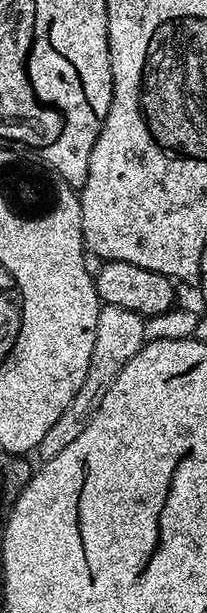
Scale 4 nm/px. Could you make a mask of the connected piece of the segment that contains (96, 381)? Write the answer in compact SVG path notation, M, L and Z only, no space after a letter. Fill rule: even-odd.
M104 305L98 315L98 331L94 335L94 355L90 355L90 367L86 367L86 379L82 379L82 387L74 399L70 399L70 407L62 411L62 419L46 431L46 439L42 439L38 453L41 458L47 459L58 455L65 447L70 447L78 435L82 435L85 425L98 411L102 403L102 395L110 391L110 383L118 379L122 367L138 355L138 351L146 344L144 340L145 318L140 317L134 311L126 311L122 307Z

